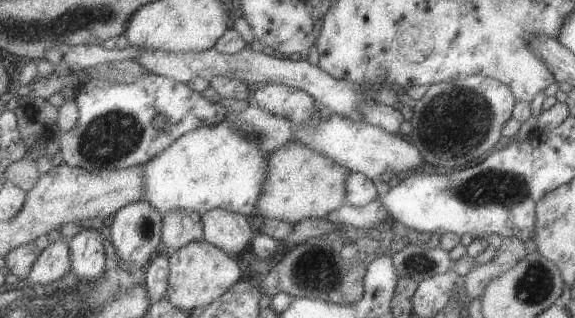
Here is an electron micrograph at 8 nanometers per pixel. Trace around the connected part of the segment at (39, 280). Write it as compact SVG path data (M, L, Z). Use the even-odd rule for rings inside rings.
M64 238L49 246L33 268L29 283L46 286L62 280L74 270L73 252Z

